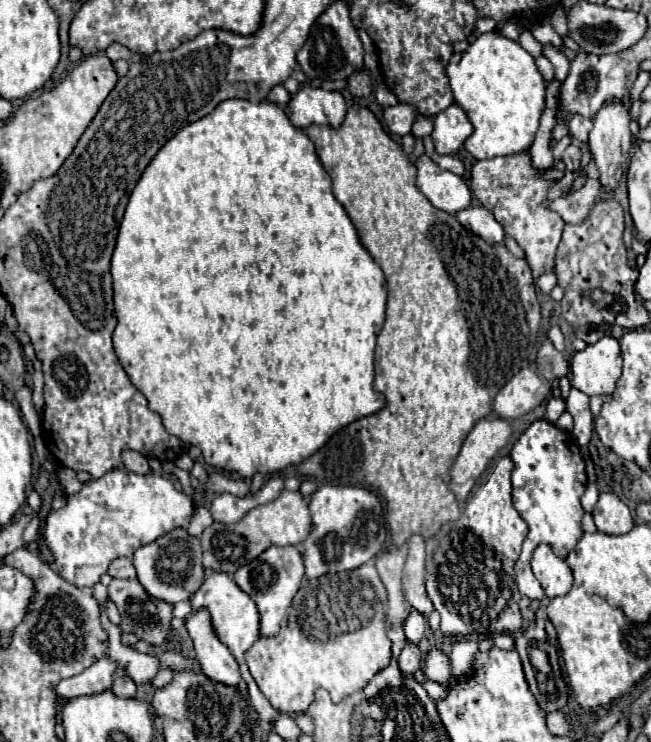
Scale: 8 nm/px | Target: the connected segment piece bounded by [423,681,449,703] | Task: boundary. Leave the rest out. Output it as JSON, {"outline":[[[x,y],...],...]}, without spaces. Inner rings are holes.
{"outline":[[[425,681],[423,683],[423,687],[427,689],[427,693],[429,693],[429,697],[437,703],[437,701],[441,701],[443,697],[445,697],[445,693],[447,693],[447,685],[441,685],[441,683],[433,683],[433,681]]]}

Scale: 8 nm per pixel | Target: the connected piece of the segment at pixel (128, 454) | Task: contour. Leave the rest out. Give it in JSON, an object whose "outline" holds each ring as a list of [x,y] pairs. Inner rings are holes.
{"outline":[[[125,449],[125,451],[121,453],[121,461],[123,461],[125,469],[129,469],[129,471],[133,471],[133,473],[139,473],[139,475],[145,475],[145,473],[151,471],[145,455],[141,455],[141,453],[137,453],[137,451]]]}

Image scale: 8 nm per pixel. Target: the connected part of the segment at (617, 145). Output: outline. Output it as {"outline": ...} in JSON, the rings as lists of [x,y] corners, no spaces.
{"outline":[[[609,103],[601,107],[597,117],[593,119],[593,129],[589,133],[589,149],[593,153],[595,165],[599,169],[599,183],[605,191],[613,191],[621,177],[627,171],[629,153],[631,153],[631,131],[629,131],[629,113],[623,103]]]}

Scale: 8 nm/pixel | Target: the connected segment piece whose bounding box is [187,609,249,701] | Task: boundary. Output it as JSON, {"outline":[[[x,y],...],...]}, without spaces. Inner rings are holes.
{"outline":[[[205,609],[197,611],[195,617],[187,621],[187,631],[195,643],[195,653],[197,661],[201,665],[201,671],[213,681],[221,685],[235,687],[245,701],[249,701],[247,693],[247,683],[243,681],[239,673],[239,663],[233,657],[233,653],[217,639],[209,613]]]}

